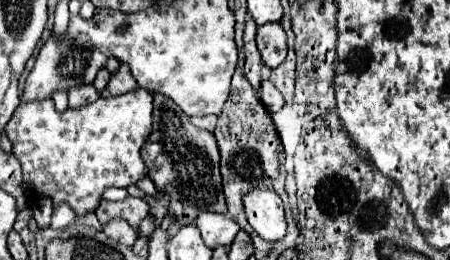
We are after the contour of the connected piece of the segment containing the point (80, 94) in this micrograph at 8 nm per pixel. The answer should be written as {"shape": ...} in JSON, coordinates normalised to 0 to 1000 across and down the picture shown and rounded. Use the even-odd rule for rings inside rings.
{"shape":[[[176,323],[171,338],[153,338],[153,415],[176,415],[180,400],[202,400],[224,362],[207,323]]]}

